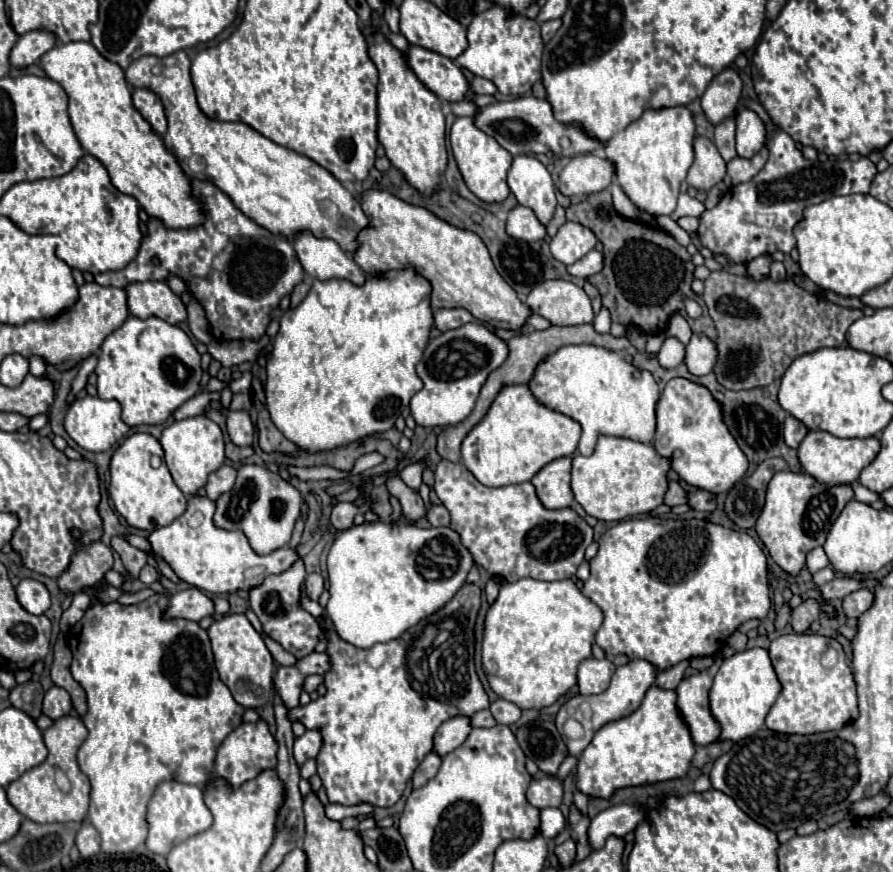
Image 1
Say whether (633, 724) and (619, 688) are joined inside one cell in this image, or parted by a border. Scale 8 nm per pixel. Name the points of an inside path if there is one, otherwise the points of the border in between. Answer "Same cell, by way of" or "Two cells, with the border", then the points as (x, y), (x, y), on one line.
Two cells, with the border (578, 758), (590, 744), (598, 729), (612, 721), (619, 721), (634, 713), (640, 707), (646, 691), (654, 685)

